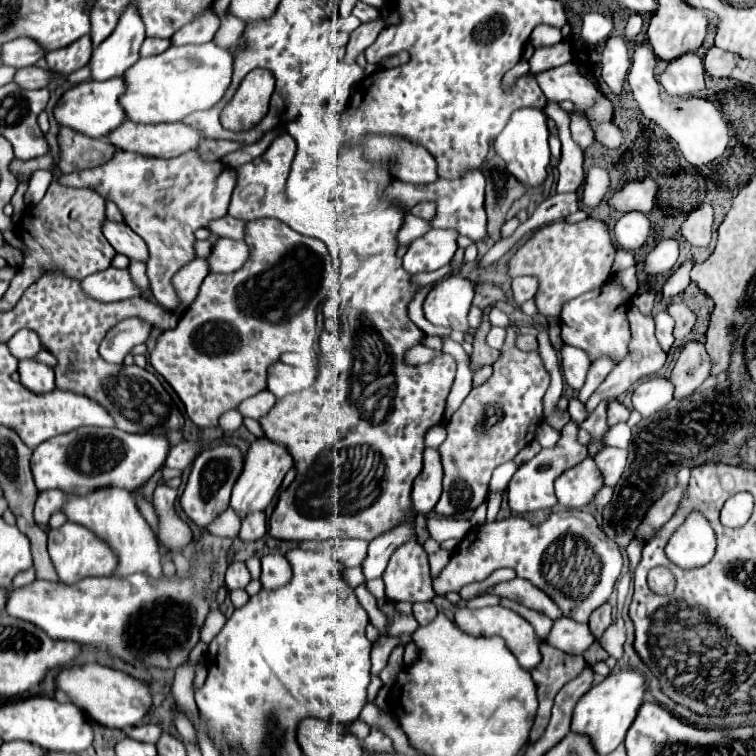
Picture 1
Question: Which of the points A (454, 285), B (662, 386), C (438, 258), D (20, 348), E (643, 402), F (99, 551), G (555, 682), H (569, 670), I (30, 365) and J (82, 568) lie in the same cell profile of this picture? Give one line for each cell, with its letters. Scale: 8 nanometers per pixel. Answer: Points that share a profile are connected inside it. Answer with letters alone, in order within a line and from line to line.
A
B E
C
D
F J
G H
I

